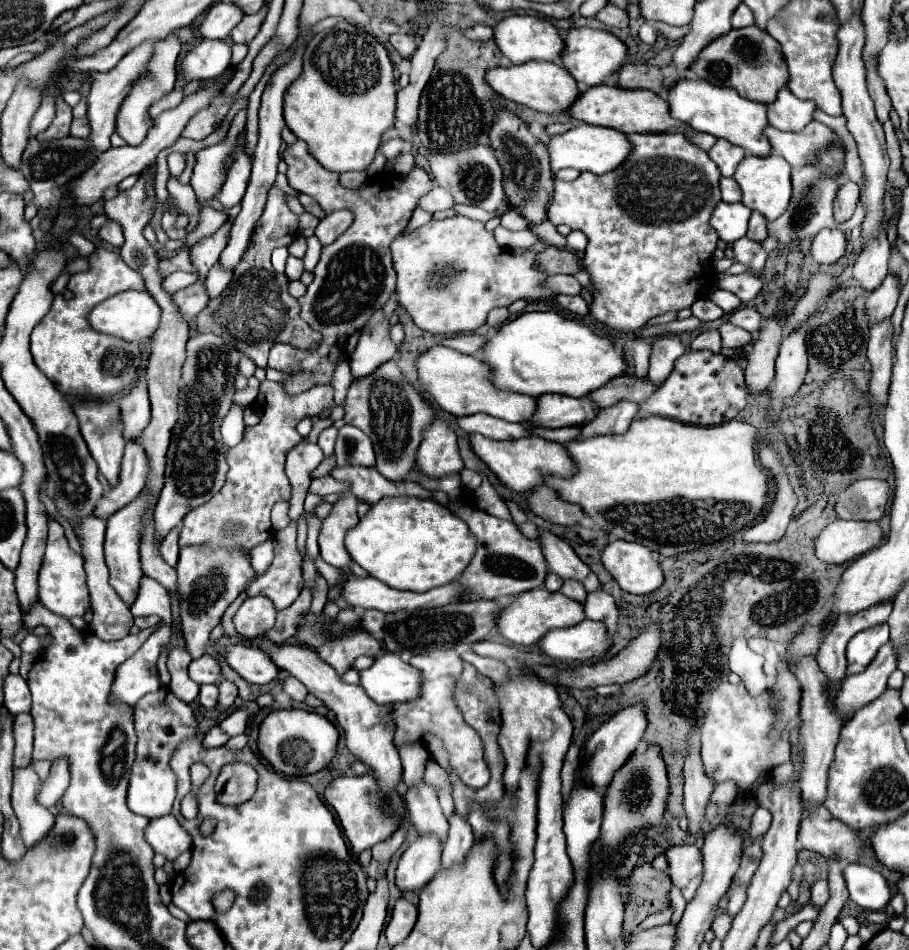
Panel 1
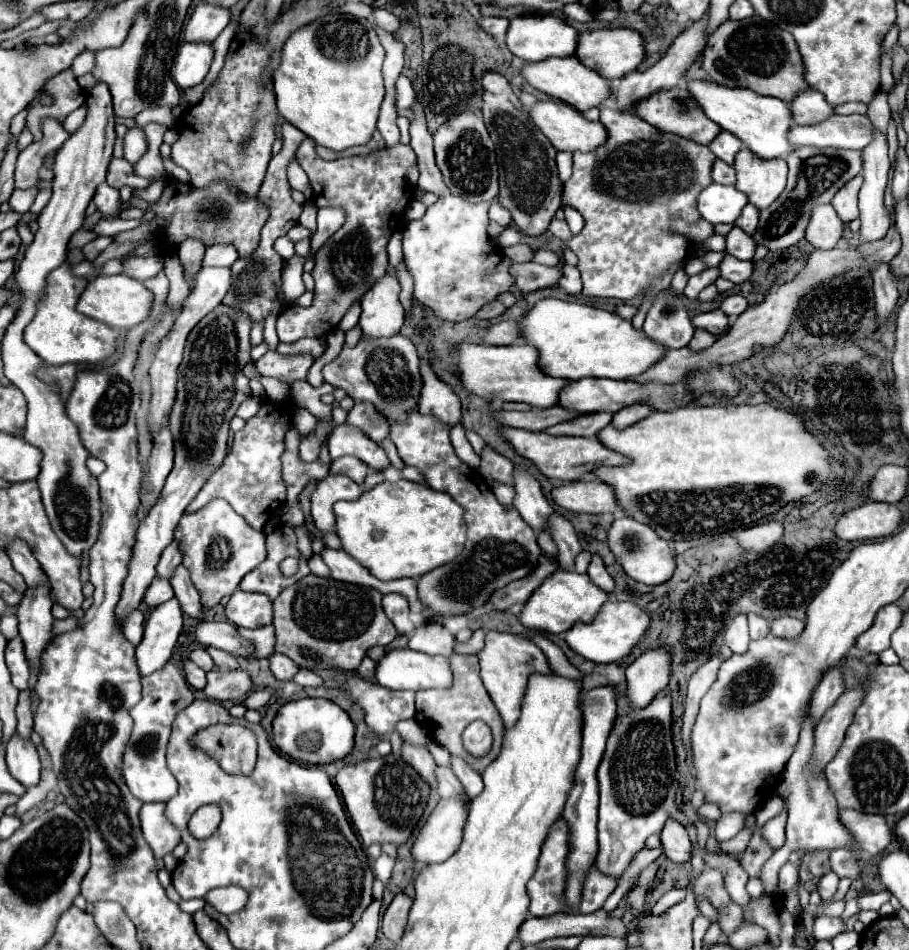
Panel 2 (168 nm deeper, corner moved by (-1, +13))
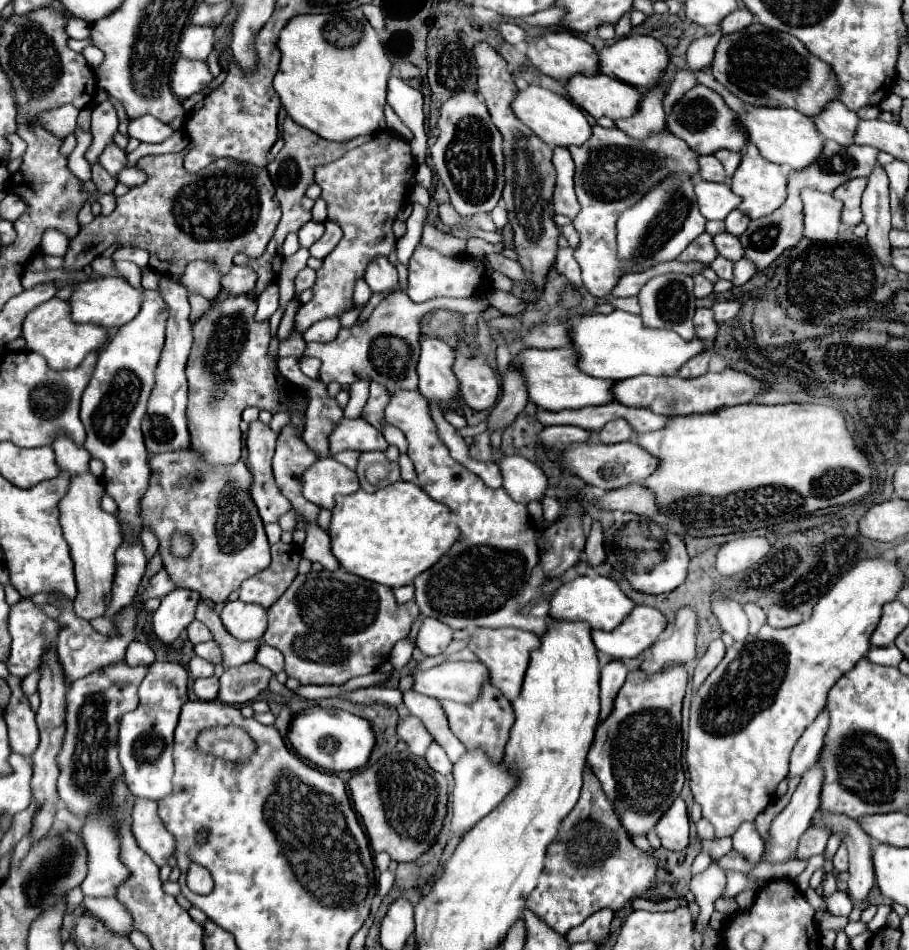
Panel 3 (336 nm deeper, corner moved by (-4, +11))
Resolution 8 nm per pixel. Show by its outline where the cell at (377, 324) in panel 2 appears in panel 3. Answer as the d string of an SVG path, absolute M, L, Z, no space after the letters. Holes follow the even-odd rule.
M377 257L367 267L365 283L371 287L373 293L389 295L397 287L397 269L387 261L387 257Z

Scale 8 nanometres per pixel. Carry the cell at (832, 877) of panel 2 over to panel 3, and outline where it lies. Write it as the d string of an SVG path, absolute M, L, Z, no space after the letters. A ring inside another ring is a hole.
M833 891L825 897L825 909L831 913L831 915L849 915L851 909L853 909L853 901L851 897L847 895L847 891Z

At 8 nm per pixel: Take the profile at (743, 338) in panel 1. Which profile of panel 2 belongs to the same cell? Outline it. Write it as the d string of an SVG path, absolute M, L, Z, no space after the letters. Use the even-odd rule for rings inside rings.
M714 309L714 311L708 311L708 313L694 315L692 317L692 323L698 329L704 329L704 331L708 331L712 335L720 335L730 325L730 319L720 309Z

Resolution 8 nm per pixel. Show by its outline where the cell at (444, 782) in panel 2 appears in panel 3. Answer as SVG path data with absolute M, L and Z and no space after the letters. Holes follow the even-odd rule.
M431 743L431 747L427 749L427 755L425 755L427 763L431 769L435 769L437 773L449 777L453 773L453 763L447 759L447 755L443 753L443 747L439 743Z

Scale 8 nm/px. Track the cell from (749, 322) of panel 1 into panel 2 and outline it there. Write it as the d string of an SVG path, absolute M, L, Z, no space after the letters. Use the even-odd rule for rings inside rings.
M730 295L730 297L726 297L726 299L720 303L720 309L722 309L730 319L734 319L734 317L742 315L742 313L748 309L748 301L746 301L744 297L740 297L740 295Z

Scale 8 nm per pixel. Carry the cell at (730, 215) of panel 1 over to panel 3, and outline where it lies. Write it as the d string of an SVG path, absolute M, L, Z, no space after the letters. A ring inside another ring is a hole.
M697 181L695 195L697 195L697 203L699 203L703 217L707 217L709 221L725 219L741 203L741 197L735 195L731 187L725 183Z

